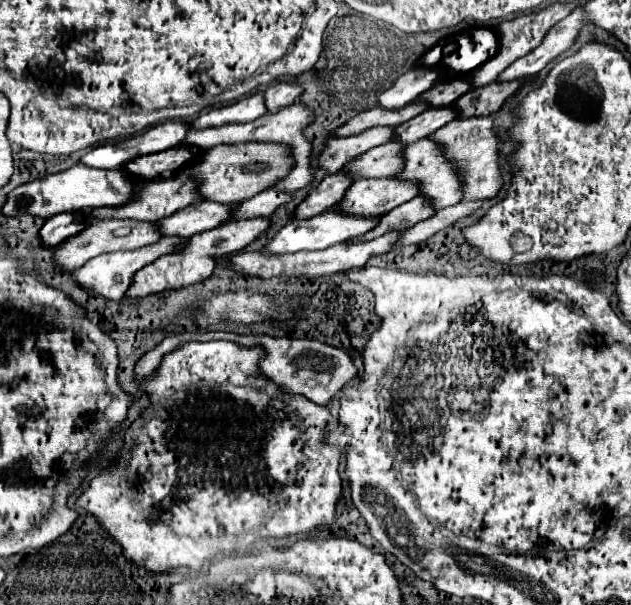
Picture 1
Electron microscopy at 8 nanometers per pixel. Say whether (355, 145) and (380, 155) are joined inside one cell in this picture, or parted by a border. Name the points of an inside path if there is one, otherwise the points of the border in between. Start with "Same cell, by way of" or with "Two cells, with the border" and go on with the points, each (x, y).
Two cells, with the border (341, 169), (349, 160), (355, 159), (355, 156), (360, 156), (363, 152), (367, 152), (367, 150), (371, 150), (375, 146), (386, 144), (394, 139)

